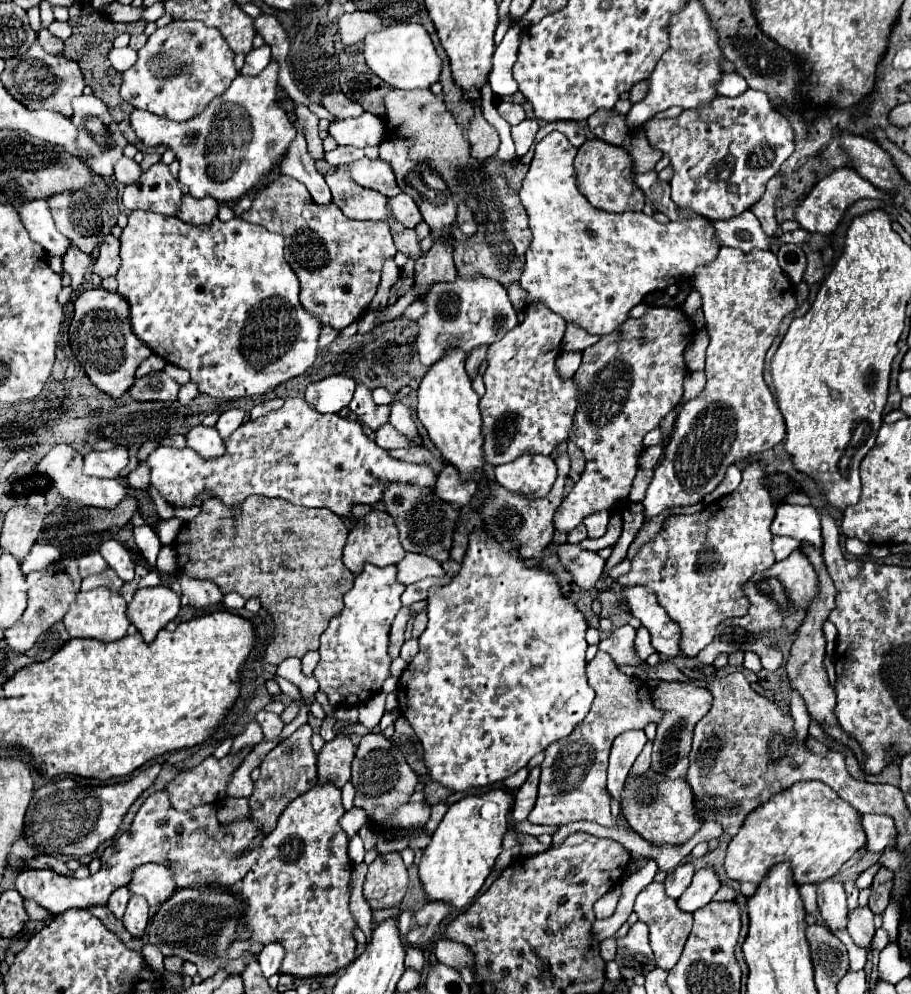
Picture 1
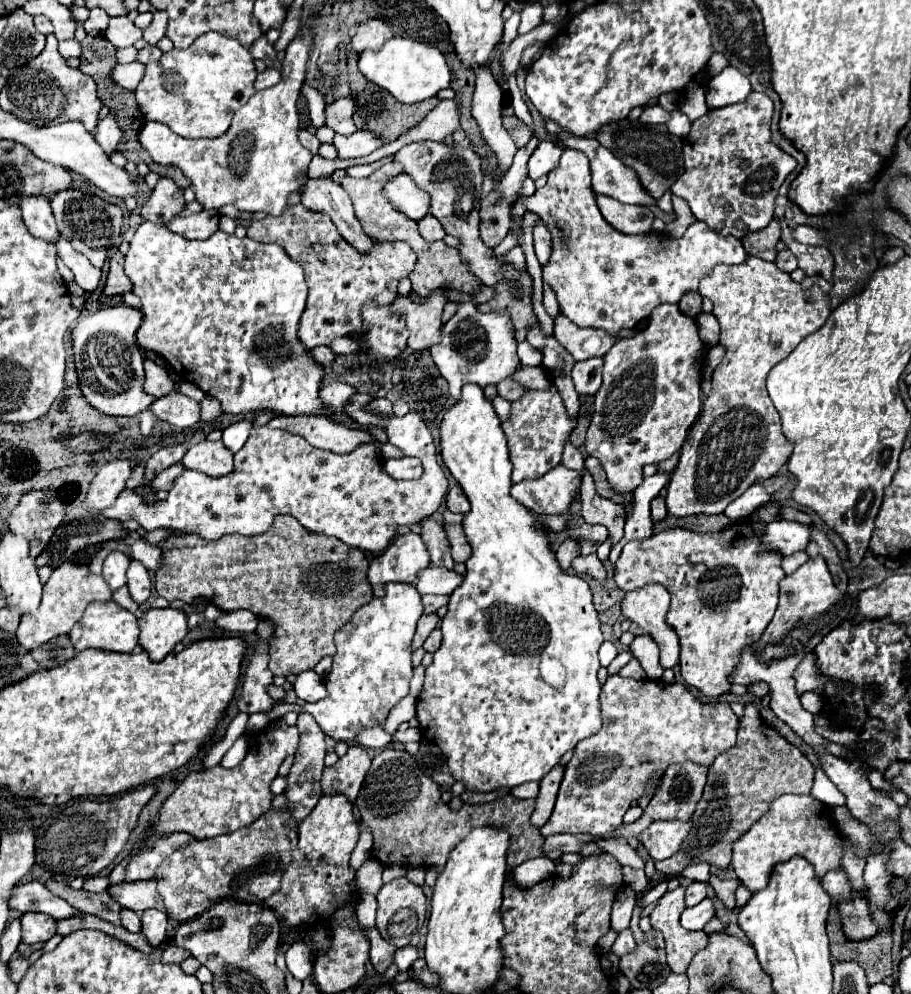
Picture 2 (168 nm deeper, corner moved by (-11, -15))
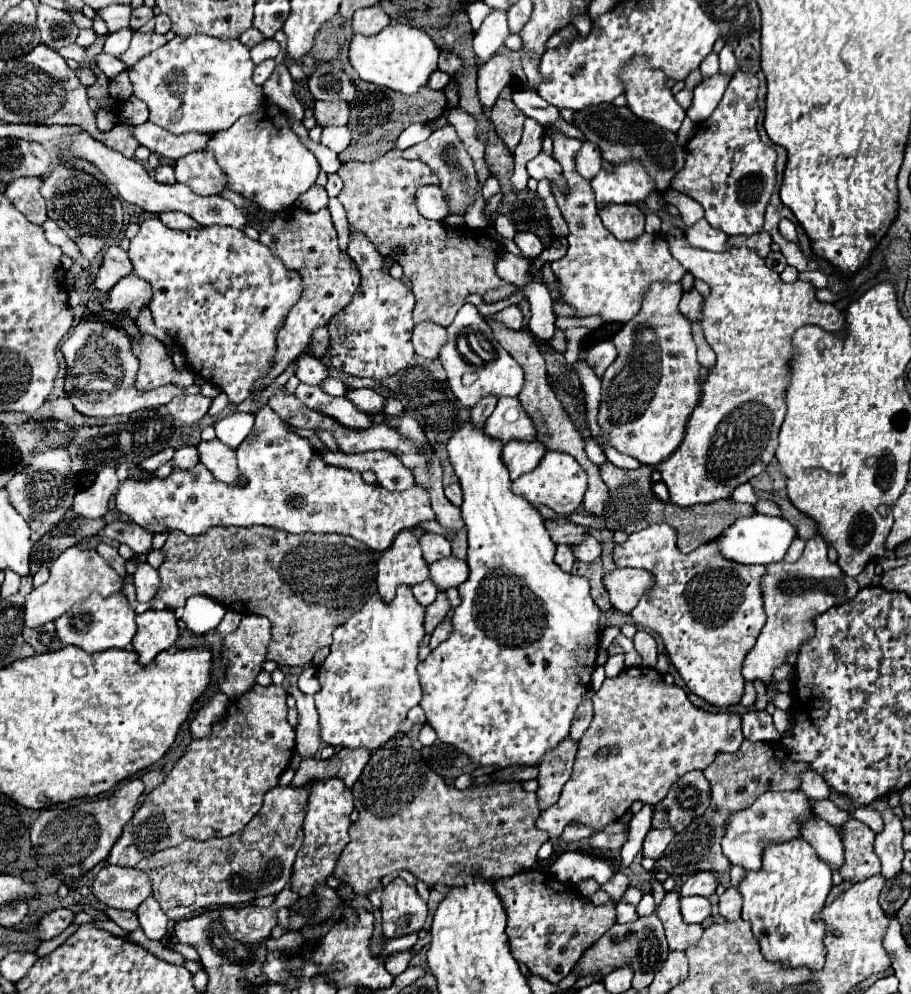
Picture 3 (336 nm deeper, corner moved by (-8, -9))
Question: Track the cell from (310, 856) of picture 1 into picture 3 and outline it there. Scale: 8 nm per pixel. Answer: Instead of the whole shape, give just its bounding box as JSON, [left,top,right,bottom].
[292,778,354,896]

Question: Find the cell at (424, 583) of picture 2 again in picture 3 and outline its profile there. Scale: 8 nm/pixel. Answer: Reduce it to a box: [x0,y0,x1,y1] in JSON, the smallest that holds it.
[430,556,470,590]

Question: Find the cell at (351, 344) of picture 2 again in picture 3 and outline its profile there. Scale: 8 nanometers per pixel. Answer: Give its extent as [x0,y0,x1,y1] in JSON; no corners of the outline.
[308,328,330,358]

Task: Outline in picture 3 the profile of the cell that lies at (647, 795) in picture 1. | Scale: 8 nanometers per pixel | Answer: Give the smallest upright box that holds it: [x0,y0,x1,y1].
[642,828,674,860]

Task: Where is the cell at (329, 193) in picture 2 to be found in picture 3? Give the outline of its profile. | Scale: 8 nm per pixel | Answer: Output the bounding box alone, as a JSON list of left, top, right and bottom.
[326,234,416,380]

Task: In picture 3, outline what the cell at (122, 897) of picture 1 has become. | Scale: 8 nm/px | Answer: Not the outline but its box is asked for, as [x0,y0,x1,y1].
[106,908,138,932]

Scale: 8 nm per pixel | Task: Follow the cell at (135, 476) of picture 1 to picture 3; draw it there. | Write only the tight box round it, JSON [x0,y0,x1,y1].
[174,446,200,470]

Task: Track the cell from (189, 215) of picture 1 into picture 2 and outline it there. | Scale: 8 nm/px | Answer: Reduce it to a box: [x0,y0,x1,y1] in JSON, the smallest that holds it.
[167,210,219,240]

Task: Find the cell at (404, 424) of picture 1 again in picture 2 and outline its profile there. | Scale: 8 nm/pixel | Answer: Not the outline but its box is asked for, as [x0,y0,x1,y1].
[101,398,449,554]

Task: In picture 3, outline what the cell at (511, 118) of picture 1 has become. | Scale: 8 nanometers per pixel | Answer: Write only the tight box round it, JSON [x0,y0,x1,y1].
[490,98,526,150]

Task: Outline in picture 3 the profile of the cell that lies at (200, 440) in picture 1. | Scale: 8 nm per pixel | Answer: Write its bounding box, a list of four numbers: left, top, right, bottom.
[198,438,246,484]

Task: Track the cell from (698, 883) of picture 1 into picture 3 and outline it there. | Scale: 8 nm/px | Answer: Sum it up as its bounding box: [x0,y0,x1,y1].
[680,896,710,924]

